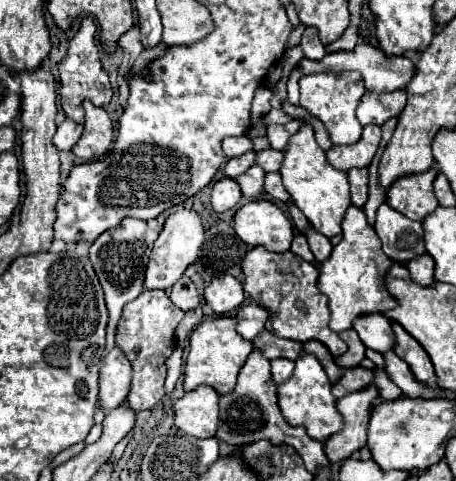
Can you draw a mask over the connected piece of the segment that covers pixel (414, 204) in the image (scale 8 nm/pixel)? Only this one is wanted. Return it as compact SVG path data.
M429 169L425 173L401 177L387 191L387 203L413 221L423 221L429 213L433 213L439 203L433 193L433 179L437 169Z

